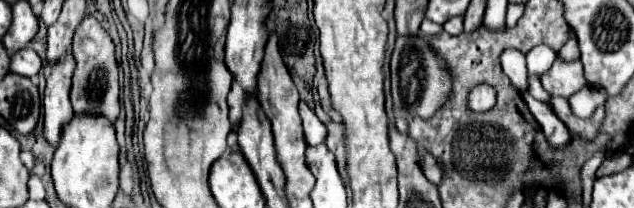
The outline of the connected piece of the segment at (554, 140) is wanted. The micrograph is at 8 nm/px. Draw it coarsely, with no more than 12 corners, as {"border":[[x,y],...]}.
{"border":[[524,93],[552,149],[566,147],[570,133],[550,105]]}

